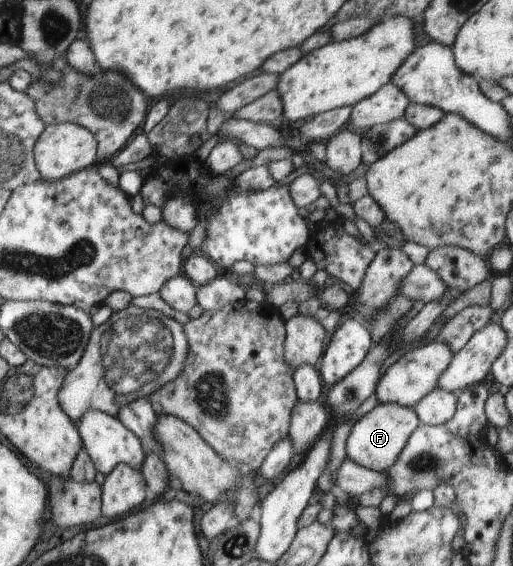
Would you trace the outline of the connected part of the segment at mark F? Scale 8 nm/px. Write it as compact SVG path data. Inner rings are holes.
M378 402L370 413L363 415L352 427L345 449L348 459L372 471L386 471L396 463L398 455L404 451L408 438L414 433L419 422L413 408L402 407L398 403Z

